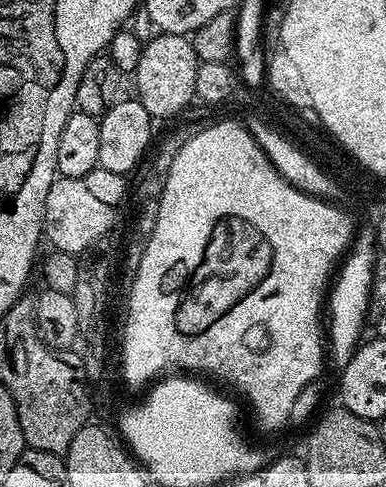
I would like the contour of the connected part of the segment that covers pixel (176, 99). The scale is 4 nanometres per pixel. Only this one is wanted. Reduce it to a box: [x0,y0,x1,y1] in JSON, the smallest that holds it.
[133,33,199,120]

